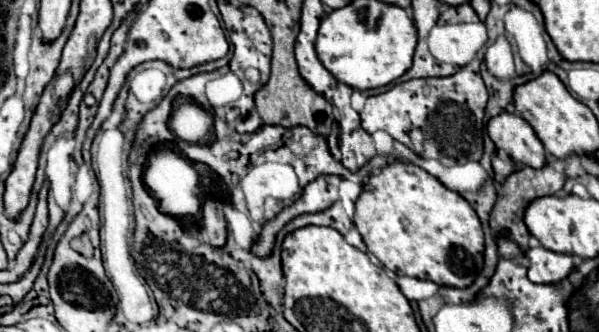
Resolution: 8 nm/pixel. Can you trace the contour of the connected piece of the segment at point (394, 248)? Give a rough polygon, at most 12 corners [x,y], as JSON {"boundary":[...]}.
{"boundary":[[412,162],[362,186],[354,224],[398,276],[466,288],[484,234]]}

